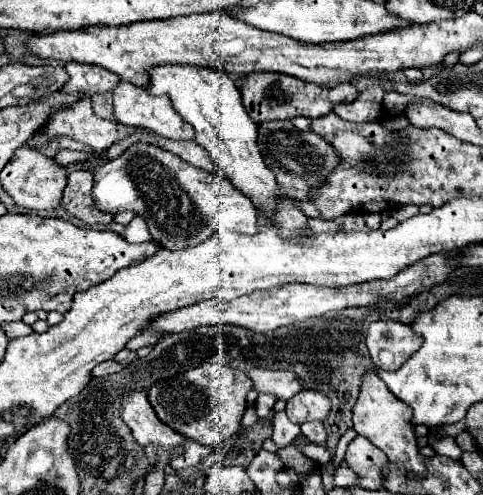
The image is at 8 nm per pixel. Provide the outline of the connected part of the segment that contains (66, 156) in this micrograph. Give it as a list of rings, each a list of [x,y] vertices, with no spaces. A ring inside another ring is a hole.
[[[59,151],[55,161],[63,163],[63,165],[69,165],[69,163],[75,163],[75,161],[85,161],[89,159],[91,155],[89,153],[77,153],[77,151]]]

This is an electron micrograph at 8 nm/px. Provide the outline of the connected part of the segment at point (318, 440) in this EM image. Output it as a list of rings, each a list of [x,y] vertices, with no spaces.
[[[321,421],[303,423],[303,425],[301,425],[301,433],[303,433],[313,445],[319,445],[319,447],[325,447],[325,445],[327,445],[327,431],[325,431],[325,425],[323,425]]]

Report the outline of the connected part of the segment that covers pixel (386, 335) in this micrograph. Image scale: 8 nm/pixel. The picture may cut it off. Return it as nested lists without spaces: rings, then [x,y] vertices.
[[[375,321],[369,325],[369,335],[367,335],[367,347],[373,359],[373,365],[383,371],[397,371],[419,347],[421,347],[421,337],[413,333],[411,325],[399,323],[399,321]]]

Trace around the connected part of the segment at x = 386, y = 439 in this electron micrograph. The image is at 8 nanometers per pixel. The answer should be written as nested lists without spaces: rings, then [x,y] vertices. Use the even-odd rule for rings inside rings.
[[[365,371],[361,377],[359,397],[353,407],[353,427],[355,427],[357,435],[369,439],[375,447],[379,447],[387,455],[389,461],[401,463],[411,473],[423,475],[425,457],[421,457],[417,451],[413,415],[411,415],[409,407],[405,407],[405,403],[401,403],[373,371]]]

